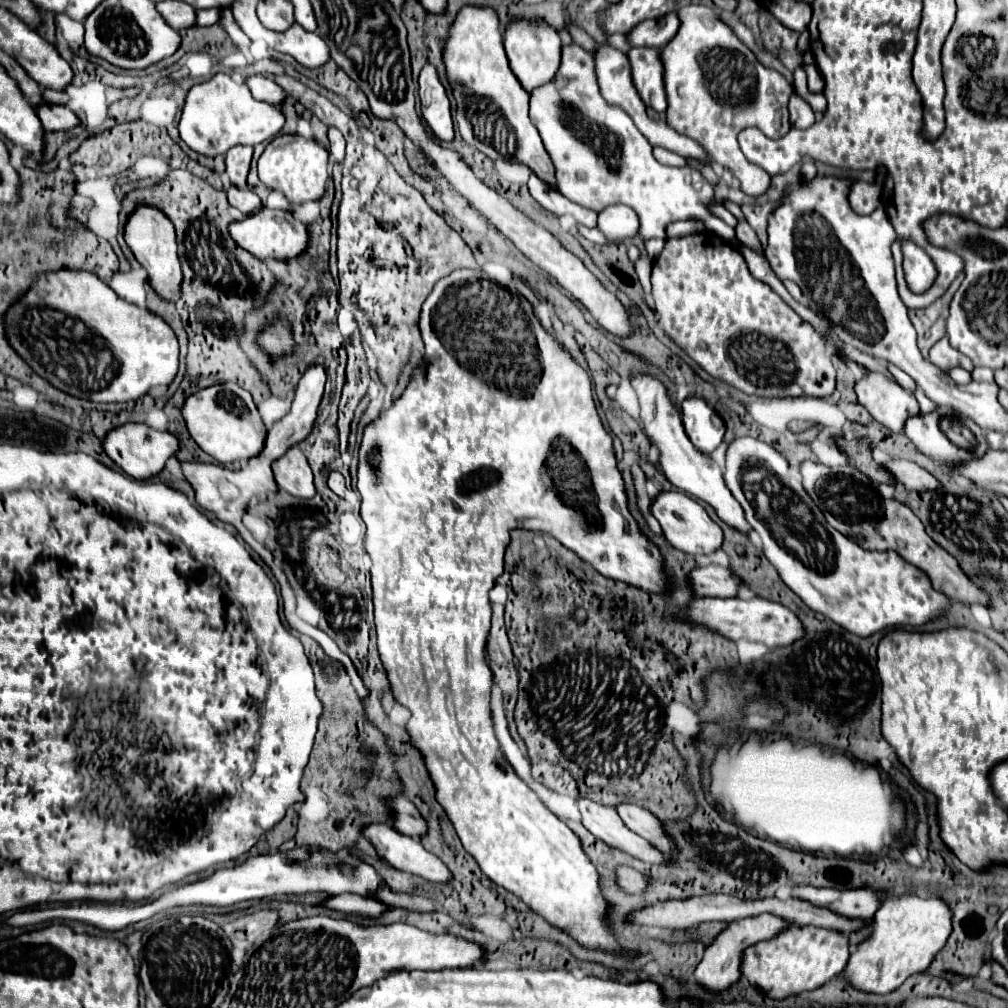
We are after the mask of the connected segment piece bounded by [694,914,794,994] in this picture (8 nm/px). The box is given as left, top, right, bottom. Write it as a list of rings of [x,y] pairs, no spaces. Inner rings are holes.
[[[758,914],[758,916],[748,916],[748,918],[742,918],[742,920],[726,922],[722,932],[706,948],[702,962],[696,966],[696,972],[694,972],[696,982],[704,990],[708,990],[710,994],[720,994],[720,992],[728,990],[740,978],[740,954],[742,954],[742,950],[756,944],[756,942],[770,940],[770,938],[778,936],[784,928],[790,928],[790,926],[794,926],[794,924],[788,922],[786,918],[776,916],[776,914]]]

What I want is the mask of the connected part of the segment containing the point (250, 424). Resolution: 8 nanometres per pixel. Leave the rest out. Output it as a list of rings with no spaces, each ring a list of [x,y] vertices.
[[[234,382],[210,386],[192,394],[186,400],[182,414],[196,444],[222,464],[246,462],[258,456],[264,448],[266,426],[252,400],[252,394]]]

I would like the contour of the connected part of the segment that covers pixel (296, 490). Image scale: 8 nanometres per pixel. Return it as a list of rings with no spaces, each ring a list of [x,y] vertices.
[[[292,446],[282,458],[278,458],[272,464],[272,470],[278,486],[288,494],[302,500],[310,500],[316,496],[310,464],[298,446]]]

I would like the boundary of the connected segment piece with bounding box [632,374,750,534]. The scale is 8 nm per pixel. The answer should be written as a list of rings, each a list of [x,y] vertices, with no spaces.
[[[634,374],[632,376],[632,386],[638,394],[640,400],[640,416],[646,428],[648,438],[656,444],[656,448],[660,450],[660,470],[664,472],[664,476],[680,490],[684,490],[686,494],[694,496],[694,498],[702,498],[704,502],[708,502],[710,506],[716,508],[718,516],[730,524],[732,528],[750,534],[750,526],[744,518],[744,510],[738,504],[738,500],[732,496],[732,492],[728,490],[728,486],[724,484],[722,478],[722,468],[706,454],[702,454],[700,450],[694,448],[694,444],[690,442],[690,438],[684,432],[682,426],[682,416],[680,410],[668,400],[666,396],[666,388],[662,386],[660,380],[656,380],[654,376],[644,376],[644,374]]]

